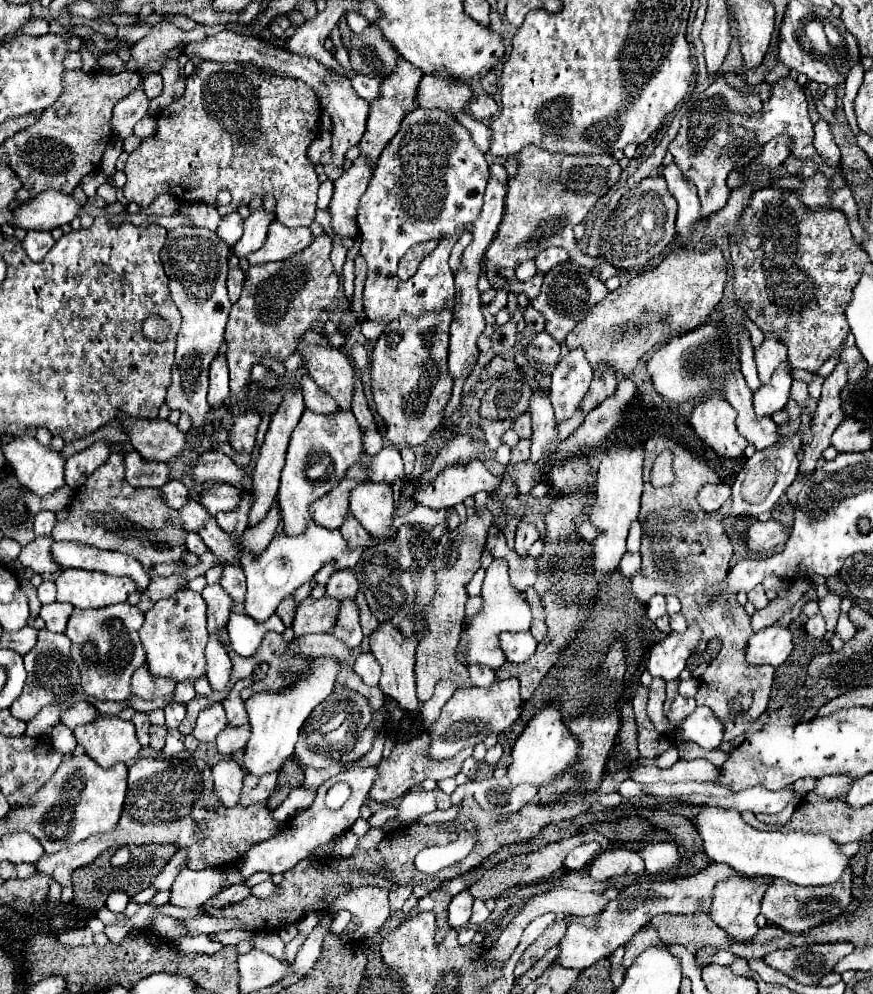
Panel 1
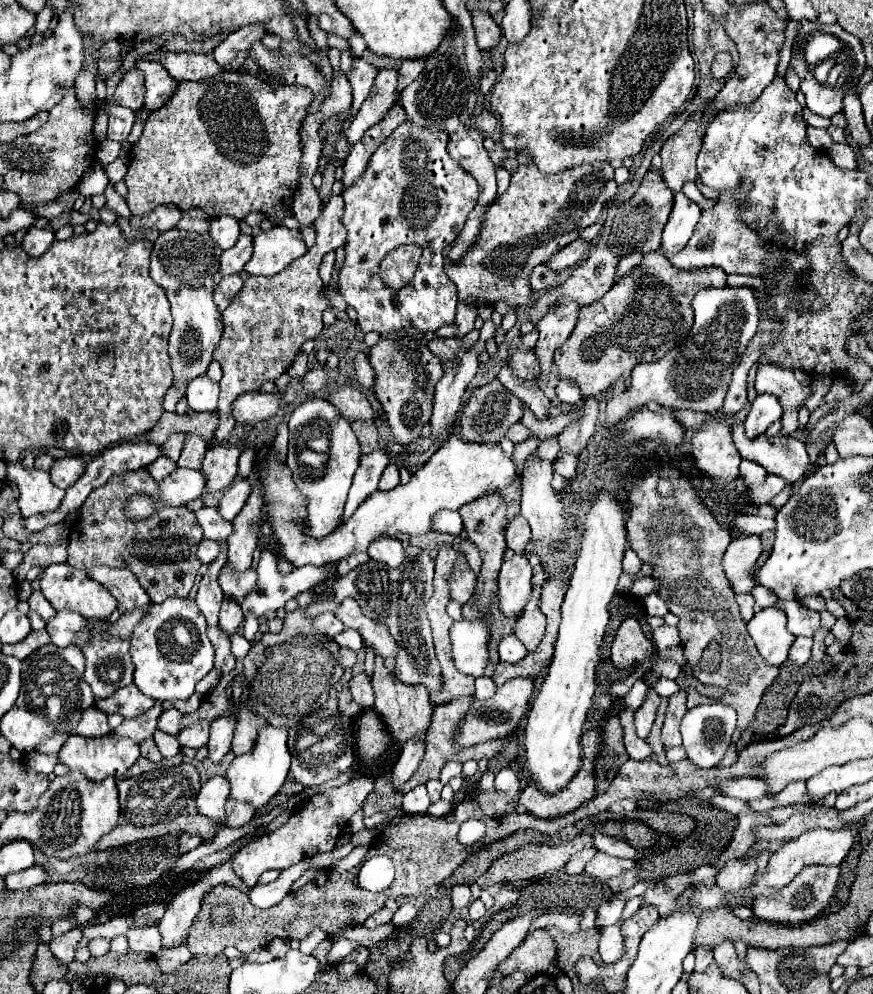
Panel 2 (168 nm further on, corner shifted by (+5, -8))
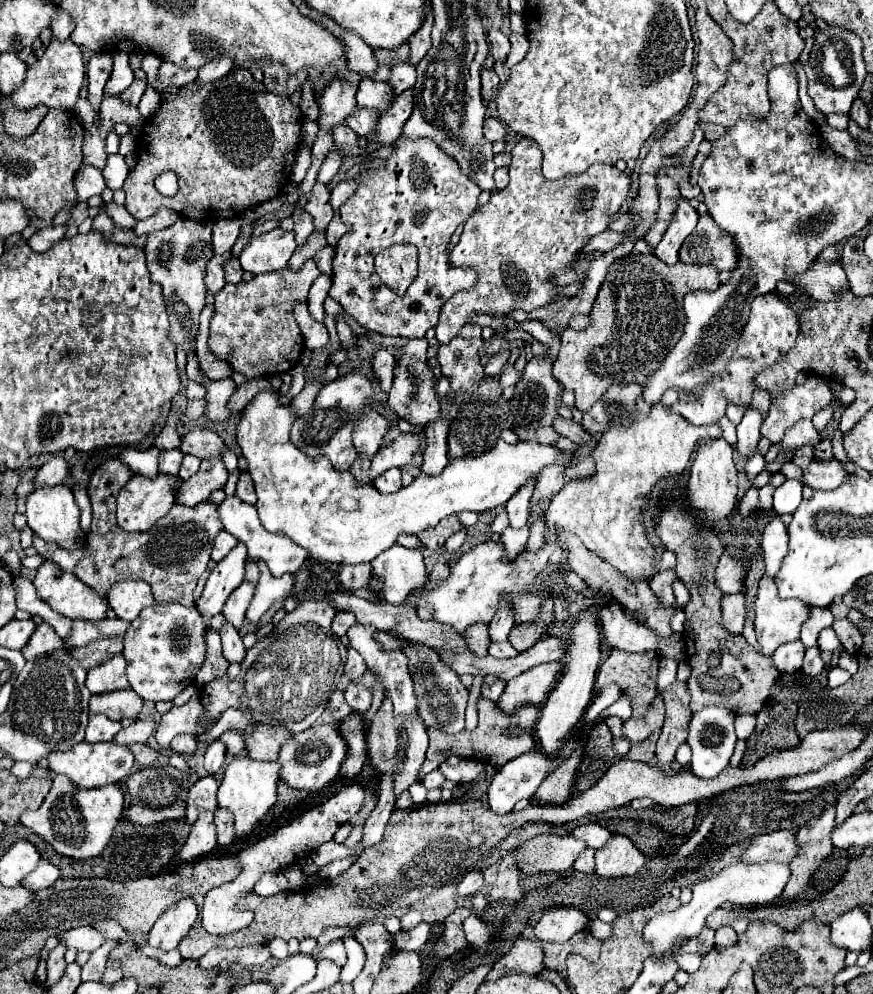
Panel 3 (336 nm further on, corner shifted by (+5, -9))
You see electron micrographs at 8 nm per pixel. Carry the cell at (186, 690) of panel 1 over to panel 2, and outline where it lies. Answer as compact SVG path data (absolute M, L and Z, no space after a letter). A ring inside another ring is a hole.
M156 702L148 712L144 712L144 716L136 716L136 718L126 718L118 728L116 734L120 736L128 736L132 738L136 744L144 742L146 738L152 738L154 730L156 730L156 720L162 714L162 702Z

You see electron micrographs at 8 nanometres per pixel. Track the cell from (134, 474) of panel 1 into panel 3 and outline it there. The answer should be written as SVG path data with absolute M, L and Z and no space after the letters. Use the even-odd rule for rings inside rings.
M172 449L172 451L164 451L160 455L160 473L168 473L168 475L178 475L180 469L180 461L182 461L184 453L180 453L180 449Z

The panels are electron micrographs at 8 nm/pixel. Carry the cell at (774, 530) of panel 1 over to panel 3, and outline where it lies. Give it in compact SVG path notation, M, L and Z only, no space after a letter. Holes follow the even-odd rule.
M726 553L718 559L716 571L714 571L714 581L716 587L722 593L740 593L742 591L742 581L744 581L744 563L738 559L728 557Z

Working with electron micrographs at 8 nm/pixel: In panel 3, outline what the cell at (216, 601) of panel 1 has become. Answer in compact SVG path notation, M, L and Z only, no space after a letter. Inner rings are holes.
M208 631L206 633L206 659L204 659L204 665L202 665L200 673L196 675L198 689L202 689L208 681L212 681L216 677L224 677L228 665L230 663L222 655L220 635L216 631Z

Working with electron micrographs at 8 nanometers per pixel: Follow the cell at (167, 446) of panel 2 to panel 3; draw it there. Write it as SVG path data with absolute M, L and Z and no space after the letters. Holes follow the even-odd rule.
M192 429L184 435L180 451L188 453L188 455L196 455L200 459L208 459L208 457L222 457L226 445L224 441L214 433L214 431L206 431L206 429Z

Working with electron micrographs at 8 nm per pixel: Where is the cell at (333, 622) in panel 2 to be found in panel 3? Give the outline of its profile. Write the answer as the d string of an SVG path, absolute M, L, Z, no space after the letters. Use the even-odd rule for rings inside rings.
M336 613L334 621L332 621L332 631L334 631L338 637L342 637L342 635L346 635L346 631L348 631L354 623L356 623L356 617L354 617L352 613Z

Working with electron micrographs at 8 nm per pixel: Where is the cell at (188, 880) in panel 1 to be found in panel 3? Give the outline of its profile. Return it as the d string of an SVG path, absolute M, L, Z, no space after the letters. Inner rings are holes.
M182 899L174 907L170 907L150 929L148 945L160 951L172 951L178 947L180 939L192 927L198 915L198 907L192 899Z

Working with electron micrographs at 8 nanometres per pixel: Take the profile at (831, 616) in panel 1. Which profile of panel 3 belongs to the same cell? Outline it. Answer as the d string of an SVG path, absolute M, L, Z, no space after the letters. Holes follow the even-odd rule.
M810 647L806 651L806 657L804 657L804 665L802 665L802 671L810 677L816 677L820 675L824 669L824 661L820 659L820 649L818 647Z

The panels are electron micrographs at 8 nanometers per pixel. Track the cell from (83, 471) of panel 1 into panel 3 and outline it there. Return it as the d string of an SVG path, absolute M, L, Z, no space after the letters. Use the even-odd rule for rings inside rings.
M52 457L48 459L36 473L34 487L44 487L44 485L60 485L68 481L68 463L64 461L64 457Z

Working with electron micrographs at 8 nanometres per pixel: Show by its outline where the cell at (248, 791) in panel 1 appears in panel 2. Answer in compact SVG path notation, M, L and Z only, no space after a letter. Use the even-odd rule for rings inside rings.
M230 798L226 802L226 824L230 828L240 828L254 816L254 812L256 812L256 808L252 808L252 804Z

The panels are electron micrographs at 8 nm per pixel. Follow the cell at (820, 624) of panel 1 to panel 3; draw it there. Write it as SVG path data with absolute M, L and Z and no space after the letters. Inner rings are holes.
M800 641L784 643L772 655L772 661L774 661L774 665L780 673L798 671L802 667L802 659L804 659L804 647L802 647Z

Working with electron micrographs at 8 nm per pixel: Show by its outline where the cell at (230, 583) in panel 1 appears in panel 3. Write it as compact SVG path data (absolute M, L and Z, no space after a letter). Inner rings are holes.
M224 623L224 627L220 629L220 637L222 637L222 655L230 661L230 663L240 663L246 655L244 643L240 633L234 629L232 623Z

